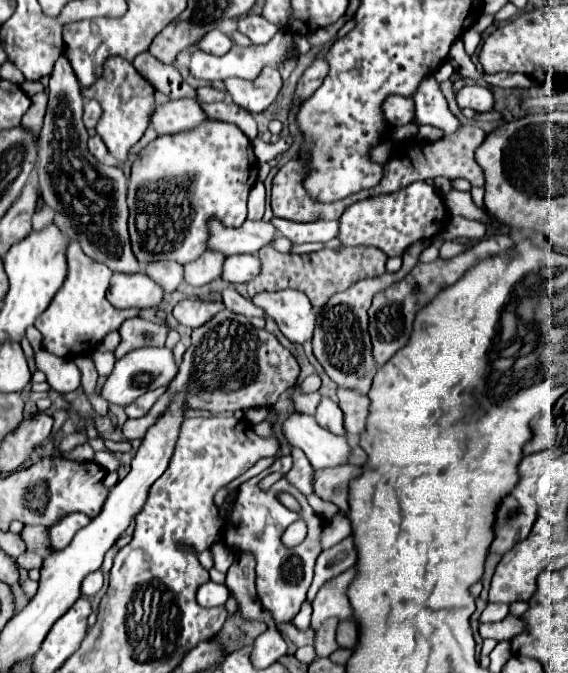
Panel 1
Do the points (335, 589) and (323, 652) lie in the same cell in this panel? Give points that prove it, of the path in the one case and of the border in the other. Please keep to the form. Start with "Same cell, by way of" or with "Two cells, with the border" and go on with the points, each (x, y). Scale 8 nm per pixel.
Two cells, with the border (313, 629), (319, 628), (328, 618), (331, 617), (339, 618), (339, 621)

